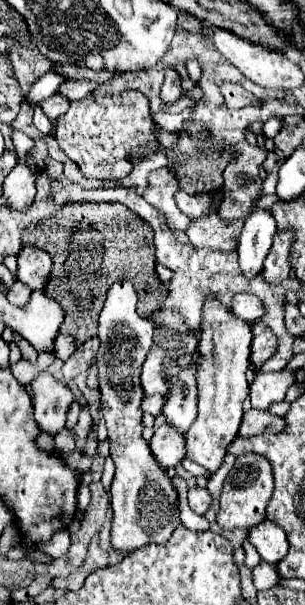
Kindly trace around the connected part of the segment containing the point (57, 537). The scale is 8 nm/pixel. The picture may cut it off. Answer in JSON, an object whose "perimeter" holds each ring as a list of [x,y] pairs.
{"perimeter":[[[68,530],[56,532],[56,534],[52,536],[52,540],[48,542],[48,546],[38,548],[38,550],[50,554],[52,558],[62,558],[62,556],[66,556],[68,550],[70,550],[70,534],[68,534]]]}

